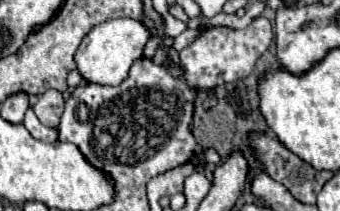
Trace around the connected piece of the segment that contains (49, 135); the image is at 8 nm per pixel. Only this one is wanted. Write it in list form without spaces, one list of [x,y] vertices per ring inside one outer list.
[[[29,107],[27,113],[25,113],[23,125],[25,125],[27,131],[29,131],[35,139],[39,139],[39,141],[55,141],[55,139],[57,139],[57,129],[47,129],[47,127],[37,119],[37,115],[33,113],[31,107]]]

